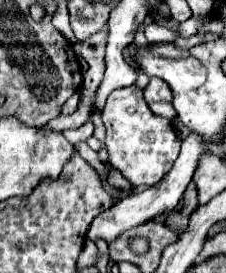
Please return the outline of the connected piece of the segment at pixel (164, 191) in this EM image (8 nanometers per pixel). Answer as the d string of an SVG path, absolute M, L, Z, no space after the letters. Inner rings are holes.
M195 133L187 135L187 137L183 139L181 153L179 153L173 169L171 169L157 185L145 189L143 193L127 195L125 199L121 199L119 203L115 203L115 205L113 205L111 209L107 209L105 213L99 213L97 219L93 219L93 223L91 223L89 231L87 231L87 239L89 239L89 241L103 239L105 243L111 243L111 241L115 241L123 231L129 231L129 229L133 229L133 227L137 227L137 225L141 225L141 223L145 223L145 221L151 221L151 219L157 219L157 217L167 217L169 213L173 213L173 211L177 209L177 205L179 205L179 201L181 201L181 197L183 197L183 193L185 193L191 177L193 177L193 173L195 173L197 159L205 153L205 147L207 147L207 143L205 143L199 135L195 135Z

